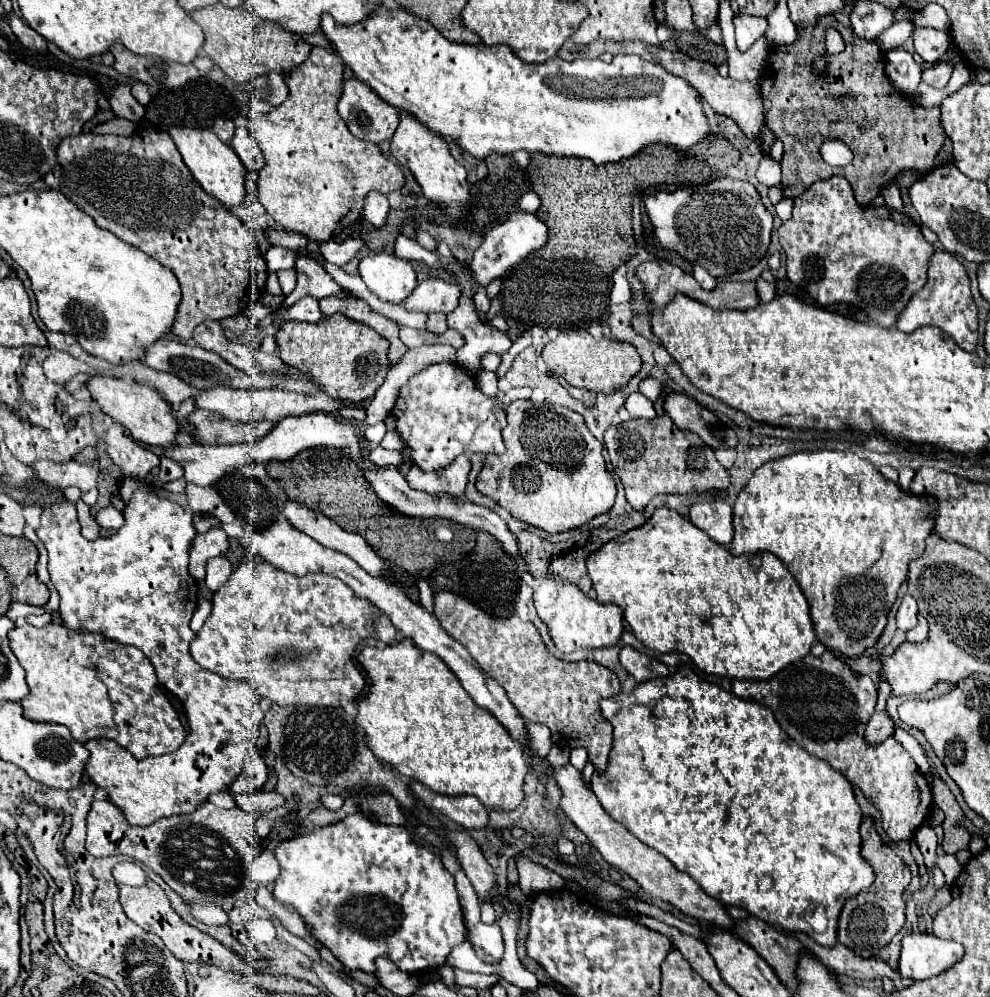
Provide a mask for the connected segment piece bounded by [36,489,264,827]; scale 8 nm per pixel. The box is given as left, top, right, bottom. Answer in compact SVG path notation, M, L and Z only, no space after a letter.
M136 489L134 497L126 503L124 525L110 537L98 537L96 541L84 539L76 519L76 505L70 501L46 505L42 523L36 531L48 551L48 571L56 591L60 593L62 625L78 633L100 633L108 641L138 647L154 665L160 685L174 693L184 707L188 735L184 743L168 755L138 761L110 739L90 739L84 743L84 747L90 751L84 765L88 777L94 785L108 791L108 799L122 811L130 825L140 827L150 825L160 817L192 813L208 799L210 793L228 789L238 773L246 767L248 751L256 745L264 718L250 683L224 679L218 673L200 667L190 655L190 641L194 637L190 619L196 611L198 593L198 585L186 569L190 541L196 537L192 517L194 513L190 509L156 495L150 489Z

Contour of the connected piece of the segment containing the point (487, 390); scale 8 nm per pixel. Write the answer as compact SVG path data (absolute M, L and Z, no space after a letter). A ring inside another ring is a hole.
M480 371L476 375L476 385L488 397L494 397L498 393L498 377L492 371Z

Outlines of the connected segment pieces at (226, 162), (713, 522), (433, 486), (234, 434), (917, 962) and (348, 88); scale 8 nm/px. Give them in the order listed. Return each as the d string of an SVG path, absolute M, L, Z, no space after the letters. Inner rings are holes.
M170 127L168 129L176 149L180 151L184 163L188 165L192 177L200 183L200 187L216 197L224 207L234 207L240 205L246 197L244 191L244 177L246 177L246 169L242 169L242 161L238 161L238 157L234 157L234 149L230 149L230 145L222 143L216 133L212 129L190 129L190 127Z
M718 499L692 503L688 517L718 545L728 547L728 543L732 541L732 507L726 501Z
M466 455L456 457L446 469L438 469L438 473L422 473L416 465L410 467L408 485L418 491L426 491L430 495L456 495L462 497L470 473L470 461Z
M196 409L190 415L190 423L196 427L196 441L200 441L202 445L256 443L274 429L274 421L234 423L218 413L204 409Z
M906 935L902 939L898 973L912 981L924 981L950 969L964 955L958 941L938 939L934 935Z
M358 79L344 81L344 91L342 91L342 97L340 97L340 103L338 103L338 113L346 121L350 133L354 137L376 143L376 145L392 139L392 135L394 135L394 131L400 123L398 109L394 109L392 105L386 105L386 101L382 101L368 85L364 85Z

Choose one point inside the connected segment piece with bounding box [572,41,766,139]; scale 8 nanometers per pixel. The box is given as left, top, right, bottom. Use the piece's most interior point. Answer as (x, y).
(740, 101)

